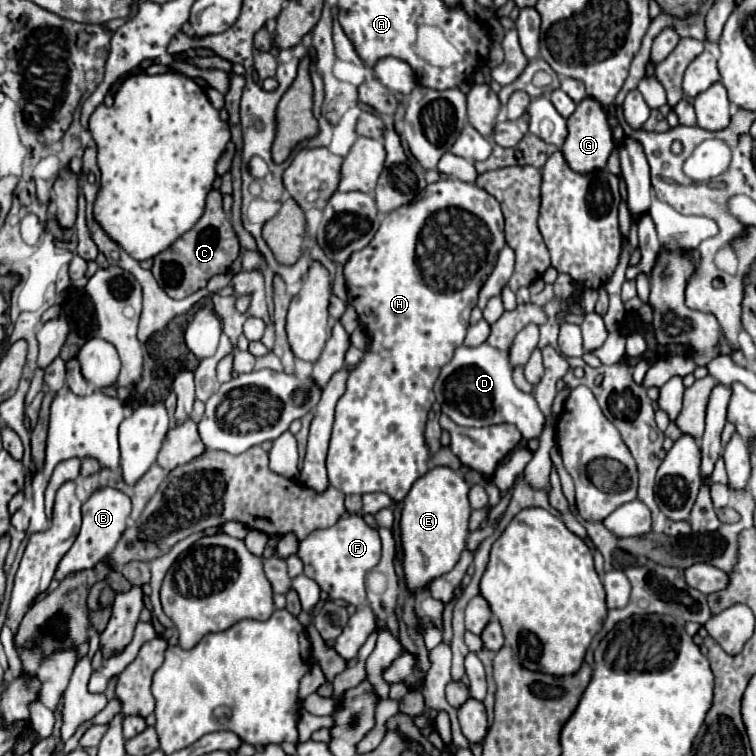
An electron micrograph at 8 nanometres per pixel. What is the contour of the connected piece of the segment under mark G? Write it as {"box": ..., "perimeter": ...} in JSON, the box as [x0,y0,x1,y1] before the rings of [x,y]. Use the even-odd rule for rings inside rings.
{"box":[562,98,614,174],"perimeter":[[[584,98],[576,106],[574,114],[568,118],[568,138],[562,146],[566,162],[570,164],[572,170],[582,174],[592,170],[602,170],[606,168],[606,160],[612,150],[614,150],[614,138],[612,138],[612,128],[604,106],[596,98]]]}

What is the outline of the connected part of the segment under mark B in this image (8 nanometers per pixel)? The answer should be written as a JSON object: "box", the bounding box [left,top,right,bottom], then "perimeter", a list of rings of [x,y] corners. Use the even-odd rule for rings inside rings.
{"box":[56,488,132,580],"perimeter":[[[98,488],[84,504],[82,504],[82,528],[80,534],[74,542],[74,546],[68,550],[68,554],[60,560],[58,570],[56,570],[56,580],[62,580],[64,576],[78,572],[78,570],[86,570],[86,568],[94,568],[98,562],[106,560],[110,556],[110,552],[114,550],[114,546],[118,544],[124,528],[126,528],[126,518],[130,516],[132,504],[130,498],[116,490],[116,488]]]}

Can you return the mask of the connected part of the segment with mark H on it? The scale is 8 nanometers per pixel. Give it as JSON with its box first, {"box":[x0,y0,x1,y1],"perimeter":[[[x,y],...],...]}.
{"box":[326,178,506,502],"perimeter":[[[440,178],[438,182],[428,184],[422,190],[422,194],[418,194],[418,198],[414,198],[414,202],[408,202],[406,206],[400,206],[398,210],[392,210],[390,214],[386,214],[384,220],[382,220],[382,226],[376,232],[376,236],[372,238],[370,246],[366,246],[366,250],[360,250],[358,254],[350,256],[350,262],[346,262],[346,266],[344,266],[348,302],[358,312],[360,324],[370,332],[370,346],[368,346],[364,358],[360,360],[360,364],[350,372],[346,392],[336,404],[336,422],[334,422],[334,428],[332,428],[332,440],[330,440],[330,450],[328,450],[328,458],[326,458],[330,486],[342,490],[344,494],[384,492],[390,498],[394,498],[396,502],[402,502],[406,498],[406,494],[410,492],[412,484],[428,472],[430,452],[428,452],[428,446],[424,442],[424,426],[426,426],[426,416],[428,416],[428,412],[434,404],[432,386],[434,386],[434,382],[440,374],[440,368],[446,362],[450,362],[450,358],[454,356],[456,346],[460,346],[464,342],[470,312],[478,302],[478,292],[480,292],[482,284],[486,282],[486,274],[492,270],[494,260],[496,260],[498,252],[504,248],[504,244],[506,244],[506,240],[504,240],[504,218],[502,218],[502,210],[500,210],[498,200],[492,194],[488,194],[486,190],[478,188],[476,184],[466,184],[466,182],[456,180],[456,178]]]}

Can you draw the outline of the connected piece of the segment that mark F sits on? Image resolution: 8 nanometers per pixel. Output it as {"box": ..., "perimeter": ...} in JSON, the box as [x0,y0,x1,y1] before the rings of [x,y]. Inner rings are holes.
{"box":[298,514,380,608],"perimeter":[[[346,514],[334,526],[314,530],[308,534],[298,548],[298,556],[304,562],[304,574],[318,582],[318,586],[330,594],[332,600],[344,600],[356,608],[366,604],[364,576],[380,562],[380,536],[372,530],[358,514]]]}

